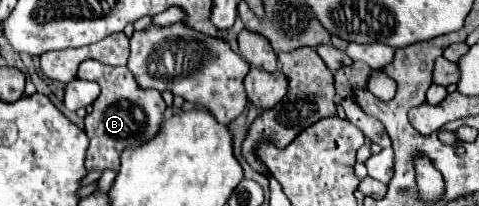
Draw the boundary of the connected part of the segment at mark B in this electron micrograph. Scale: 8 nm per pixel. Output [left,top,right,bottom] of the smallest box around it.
[77,60,165,170]

